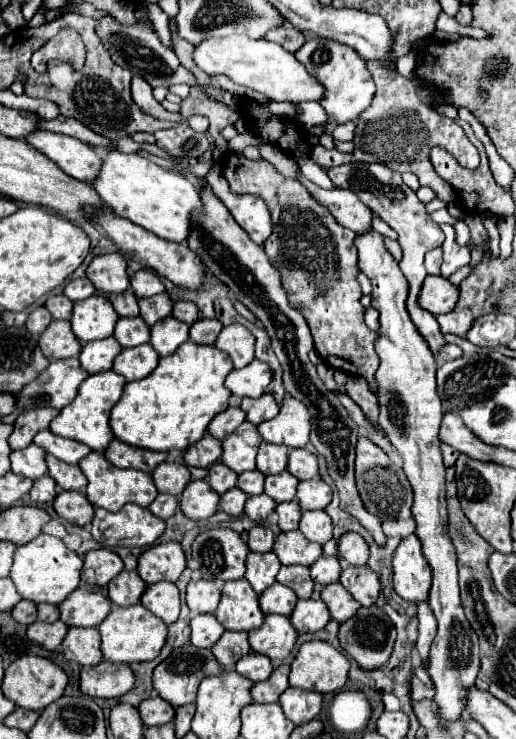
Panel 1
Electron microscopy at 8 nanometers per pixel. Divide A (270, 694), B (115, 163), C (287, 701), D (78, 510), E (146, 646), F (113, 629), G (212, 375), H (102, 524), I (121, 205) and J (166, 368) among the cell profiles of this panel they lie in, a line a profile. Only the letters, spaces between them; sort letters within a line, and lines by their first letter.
A
B I
C
D
E F
G J
H

